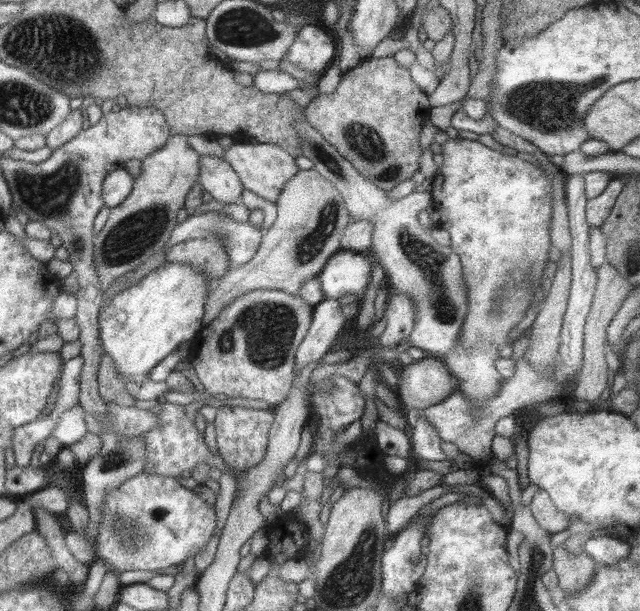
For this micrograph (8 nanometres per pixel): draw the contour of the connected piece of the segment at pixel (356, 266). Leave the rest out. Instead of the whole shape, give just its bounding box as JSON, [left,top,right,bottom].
[319,250,372,303]

